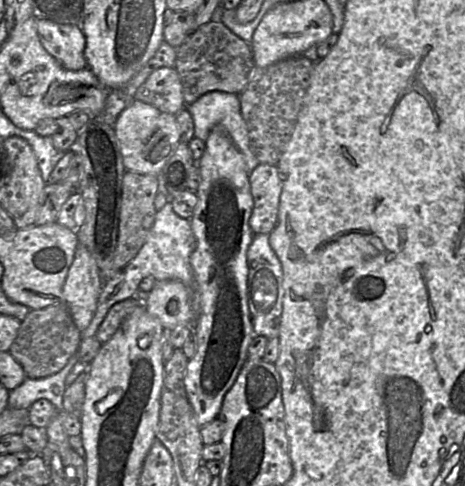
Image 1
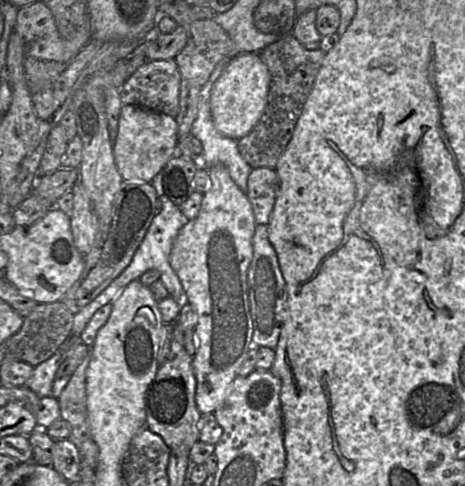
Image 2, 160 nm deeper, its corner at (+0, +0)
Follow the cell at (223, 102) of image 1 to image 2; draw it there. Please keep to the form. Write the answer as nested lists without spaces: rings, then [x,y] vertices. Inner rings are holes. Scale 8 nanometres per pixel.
[[[224,58],[216,66],[214,71],[210,75],[208,81],[200,90],[197,116],[192,123],[190,134],[192,134],[195,138],[197,138],[202,144],[202,154],[199,159],[196,159],[200,161],[201,166],[204,166],[208,169],[214,165],[218,165],[218,164],[224,165],[227,168],[235,184],[240,188],[240,190],[243,193],[247,195],[248,192],[247,181],[252,168],[242,158],[238,149],[238,141],[226,137],[217,131],[217,129],[214,126],[212,114],[210,110],[210,95],[211,95],[212,87],[229,61],[230,61],[229,58]]]

